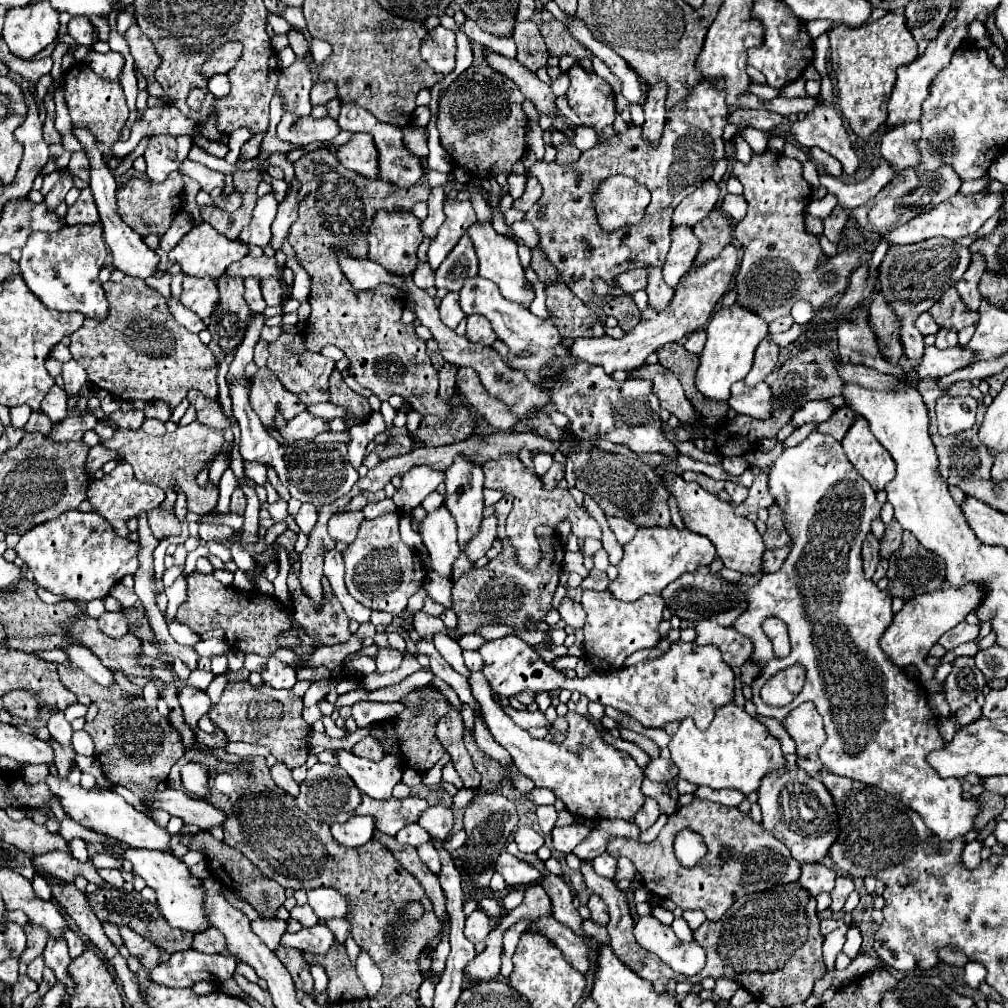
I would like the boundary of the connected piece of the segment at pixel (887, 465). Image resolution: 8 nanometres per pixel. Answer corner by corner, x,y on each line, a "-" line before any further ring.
855,416
855,422
841,444
853,466
873,486
875,492
883,490
885,484
895,478
895,462
871,434
865,418

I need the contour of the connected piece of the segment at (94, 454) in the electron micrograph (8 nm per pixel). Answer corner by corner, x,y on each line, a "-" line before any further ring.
95,446
95,448
91,448
89,454
87,454
85,470
87,470
87,474
89,474
90,477
93,477
95,472
97,472
105,462
115,460
115,458
117,458
115,450
107,450
107,448
103,448
103,446

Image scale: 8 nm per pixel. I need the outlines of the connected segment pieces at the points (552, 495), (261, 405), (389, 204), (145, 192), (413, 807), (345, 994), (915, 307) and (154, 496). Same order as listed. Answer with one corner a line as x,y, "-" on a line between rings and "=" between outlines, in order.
503,454
497,460
489,460
483,464
483,472
485,472
485,488
501,490
503,494
509,494
515,498
511,514
507,518
507,538
515,550
515,558
517,558
519,566
523,566
525,570
537,570
537,564
541,560
541,548
539,548
539,540
535,536
535,526
547,524
547,526
555,528
561,520
569,520
573,534
579,540
585,540
589,536
601,538
599,524
581,506
577,506
577,502
573,500
573,496
567,490
561,490
561,488
545,490
539,476
531,474
517,456
=
259,368
259,372
251,378
251,384
251,408
259,414
267,428
273,428
275,414
283,414
283,418
289,420
305,410
305,404
301,404
299,398
295,398
295,394
291,394
267,368
=
311,152
311,158
299,158
299,160
293,164
293,166
295,166
295,176
297,176
297,180
299,180
299,218
297,218
297,222
293,222
293,226
291,226
291,230
289,230
289,236
287,236
289,244
293,246
293,250
295,250
295,254
297,254
299,264
301,264
301,266
309,272
309,276
311,276
311,296
309,296
311,316
309,316
309,322
305,324
305,332
303,332
307,350
319,352
323,346
333,344
333,346
337,346
339,350
343,350
345,356
349,358
349,374
351,374
361,386
365,386
367,390
371,390
379,400
387,400
391,394
399,394
399,396
401,396
415,412
419,412
421,416
435,414
435,416
439,416
439,418
451,418
451,416
453,416
453,408
451,408
447,402
439,402
437,370
433,368
433,364
431,364
431,360
429,360
429,356
427,356
427,352
425,352
425,342
417,338
415,326
401,324
401,312
403,312
403,306
405,306
405,300
407,300
407,296
403,294
403,290
399,290
399,288
393,286
393,284
381,284
381,286
377,286
377,288
373,288
373,290
357,290
357,288
347,280
347,276
343,274
341,264
339,264
339,256
337,256
337,252
347,252
347,254
353,256
353,258
365,260
365,258
367,258
367,230
369,230
369,226
371,226
371,218
375,218
375,214
377,214
379,210
393,210
393,208
395,208
395,210
413,210
413,206
415,206
417,202
427,202
431,188
429,188
427,184
415,184
415,186
403,190
403,188
399,188
399,186
391,186
391,182
367,180
367,178
363,178
363,176
359,176
359,174
349,174
349,172
341,166
341,162
331,162
329,156
327,156
327,158
321,158
321,162
317,162
315,158
319,158
319,154
313,156
313,152
=
179,172
171,174
165,182
161,184
155,184
149,186
145,184
143,180
135,178
133,182
129,182
127,186
119,188
117,190
117,206
119,206
119,214
123,218
123,222
135,230
139,236
147,236
151,232
157,232
157,234
165,234
167,228
171,226
175,214
181,210
183,202
181,202
181,194
183,194
183,178
=
363,796
363,802
359,804
359,810
355,814
369,814
375,818
377,830
385,834
397,834
403,826
415,824
425,812
429,804
423,798
417,796
407,796
403,800
397,798
387,798
387,800
375,800
=
335,942
335,948
331,948
331,952
321,954
321,956
304,952
303,958
310,965
319,964
325,968
325,974
329,978
327,996
331,1004
339,1006
341,1000
351,1002
351,1000
365,998
365,988
361,980
357,978
355,966
349,962
343,944
=
933,238
907,246
893,244
887,250
879,266
877,282
879,282
879,292
887,298
887,304
899,318
901,344
909,360
913,362
919,360
925,350
923,334
919,334
919,330
915,328
915,318
927,312
943,296
945,290
953,288
959,282
959,278
963,278
969,264
971,264
971,252
965,246
957,244
955,240
947,240
947,238
=
119,460
117,468
113,472
109,472
103,478
91,482
91,486
87,488
87,500
91,502
93,510
97,510
103,518
109,520
109,524
113,526
113,530
119,536
127,538
129,530
127,530
125,520
133,518
133,516
137,516
141,512
147,512
151,508
157,508
165,500
165,492
161,488
157,488
157,486
137,482
135,476
133,476
133,468
125,460

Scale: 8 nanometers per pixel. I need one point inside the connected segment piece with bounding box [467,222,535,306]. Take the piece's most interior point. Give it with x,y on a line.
498,261

